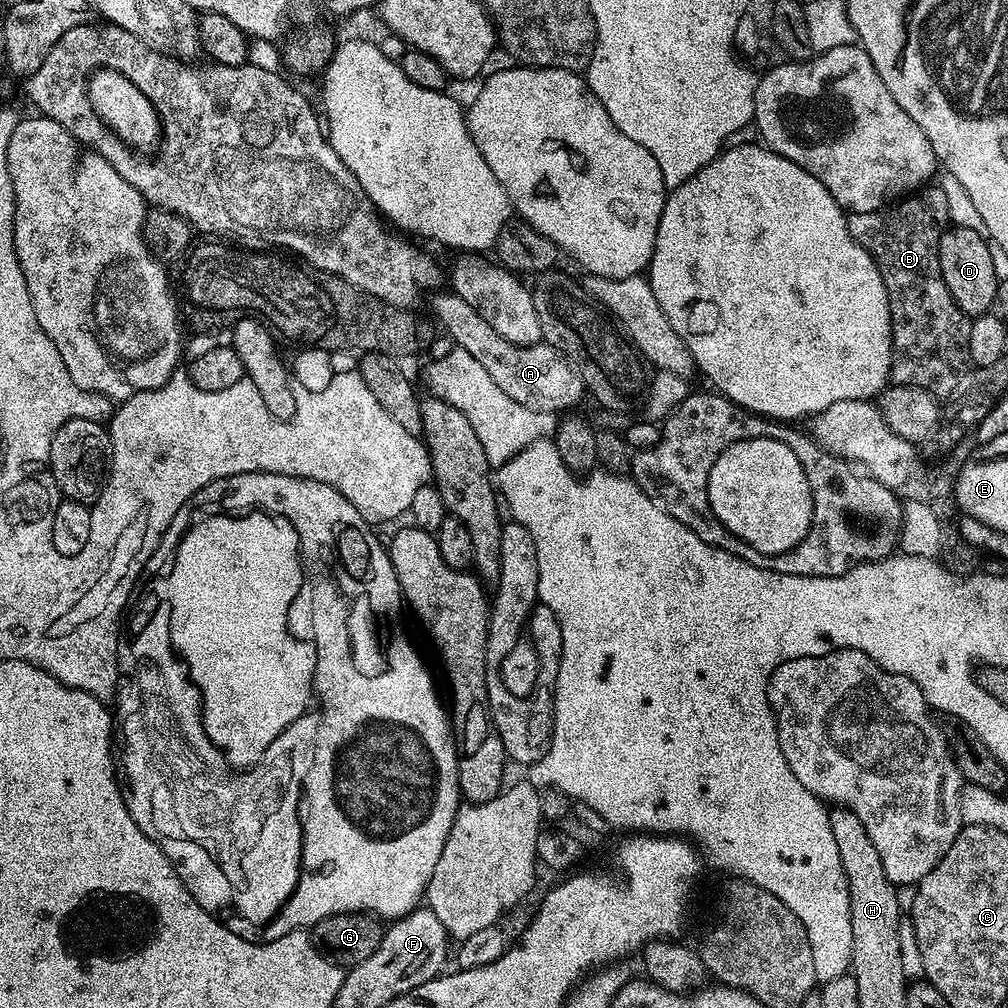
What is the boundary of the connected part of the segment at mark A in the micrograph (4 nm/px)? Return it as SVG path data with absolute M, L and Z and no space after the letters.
M437 291L433 295L437 295L432 300L433 314L431 313L435 323L443 329L455 347L466 350L466 354L478 358L486 374L490 374L490 378L494 378L494 383L504 393L510 394L514 402L522 402L522 406L530 410L564 414L575 409L572 407L580 399L585 399L584 379L580 377L571 360L565 358L558 349L543 342L515 344L502 338L502 334L498 334L494 326L490 326L490 322L486 322L486 318L482 318L482 314L474 310L474 306L470 306L470 302L457 296L455 291L444 291Z

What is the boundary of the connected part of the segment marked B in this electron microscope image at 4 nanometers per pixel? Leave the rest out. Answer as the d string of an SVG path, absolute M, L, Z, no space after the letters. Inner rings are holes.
M939 186L921 187L877 212L854 212L848 216L848 229L878 266L884 279L892 319L892 384L924 388L937 398L951 397L958 382L970 371L970 330L972 320L954 302L940 269L940 239L948 231L950 219L946 194Z

